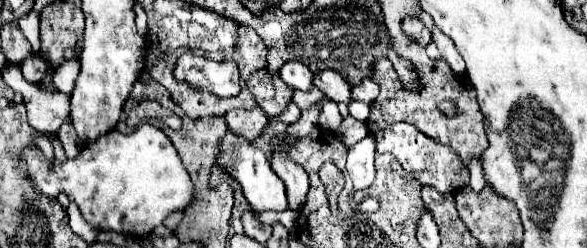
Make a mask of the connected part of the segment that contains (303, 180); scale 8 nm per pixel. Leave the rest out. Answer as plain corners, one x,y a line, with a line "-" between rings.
280,145
280,147
274,151
270,163
272,163
274,173
276,173
276,175
284,181
284,185
286,185
286,195
288,195
288,205
290,205
290,209
292,209
292,211
298,211
298,209
302,209
302,205
304,205
304,201
306,201
308,175
306,175
306,171
304,171
298,163
294,163
294,161
288,157
286,149
288,149
288,147

